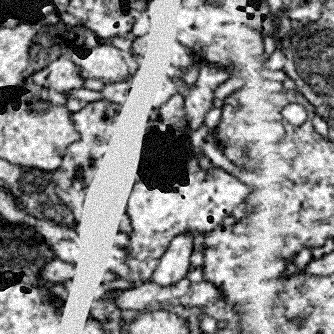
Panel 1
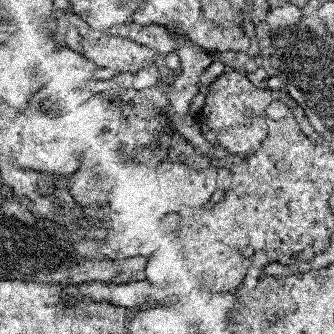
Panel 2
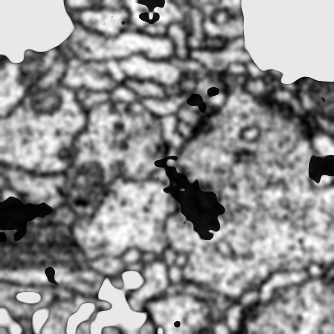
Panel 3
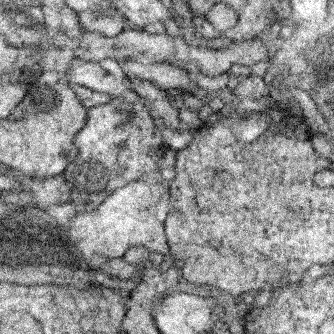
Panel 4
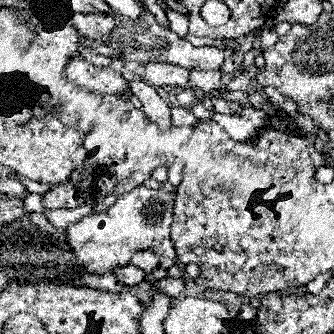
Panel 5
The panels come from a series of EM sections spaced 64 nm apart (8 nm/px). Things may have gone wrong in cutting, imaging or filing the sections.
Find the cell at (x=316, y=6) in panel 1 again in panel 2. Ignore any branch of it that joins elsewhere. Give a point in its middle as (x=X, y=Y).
(x=288, y=14)

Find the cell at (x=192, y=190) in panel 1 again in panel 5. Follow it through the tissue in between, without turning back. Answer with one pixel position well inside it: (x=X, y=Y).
(x=142, y=218)

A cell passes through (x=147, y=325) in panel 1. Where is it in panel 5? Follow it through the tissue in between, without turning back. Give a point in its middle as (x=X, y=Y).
(x=193, y=321)

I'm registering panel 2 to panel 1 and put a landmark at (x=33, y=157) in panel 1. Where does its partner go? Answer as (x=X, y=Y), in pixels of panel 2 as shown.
(x=50, y=160)

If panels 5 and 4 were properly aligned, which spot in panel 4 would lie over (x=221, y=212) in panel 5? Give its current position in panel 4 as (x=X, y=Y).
(x=214, y=208)

